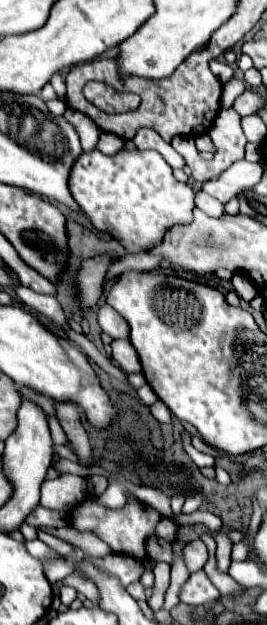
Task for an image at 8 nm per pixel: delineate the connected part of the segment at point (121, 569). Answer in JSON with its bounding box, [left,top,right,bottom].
[92,555,144,585]

